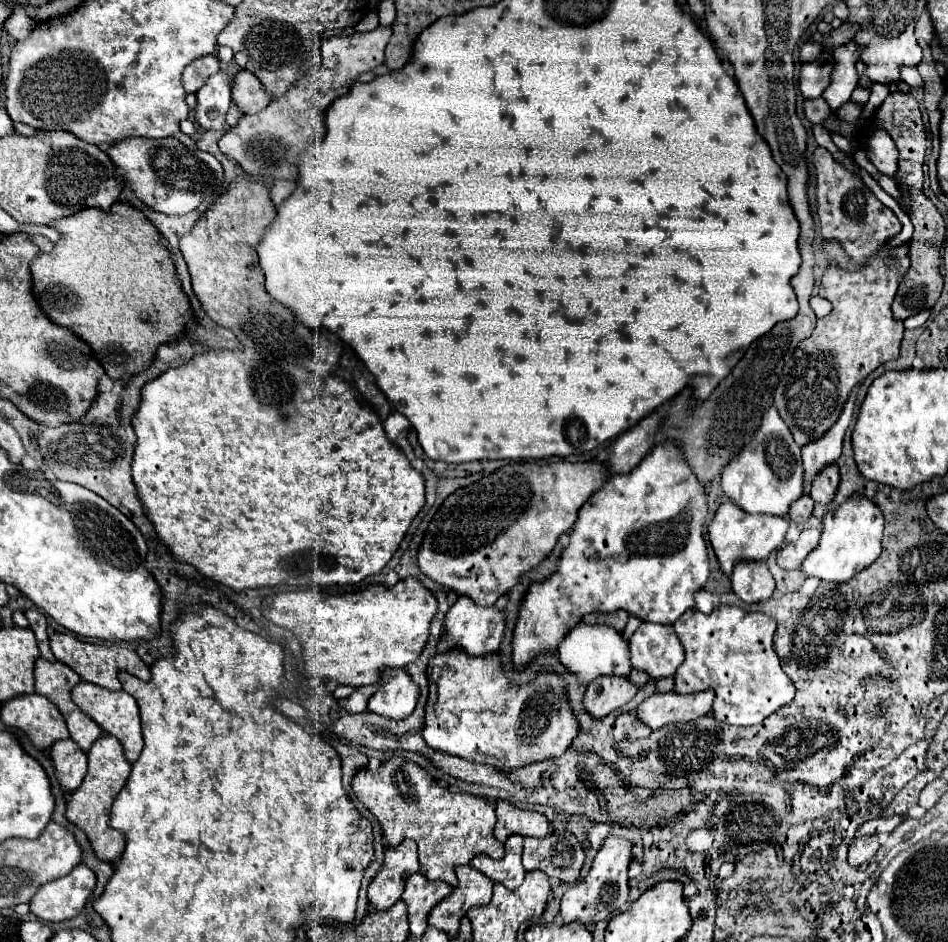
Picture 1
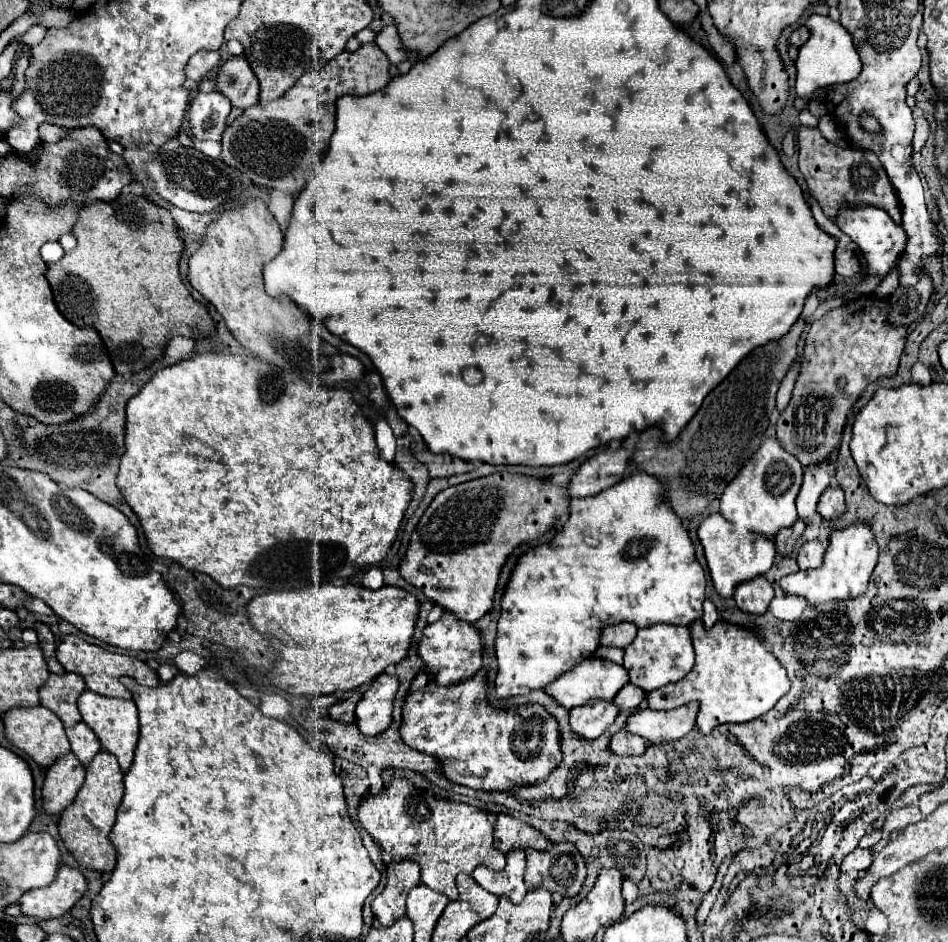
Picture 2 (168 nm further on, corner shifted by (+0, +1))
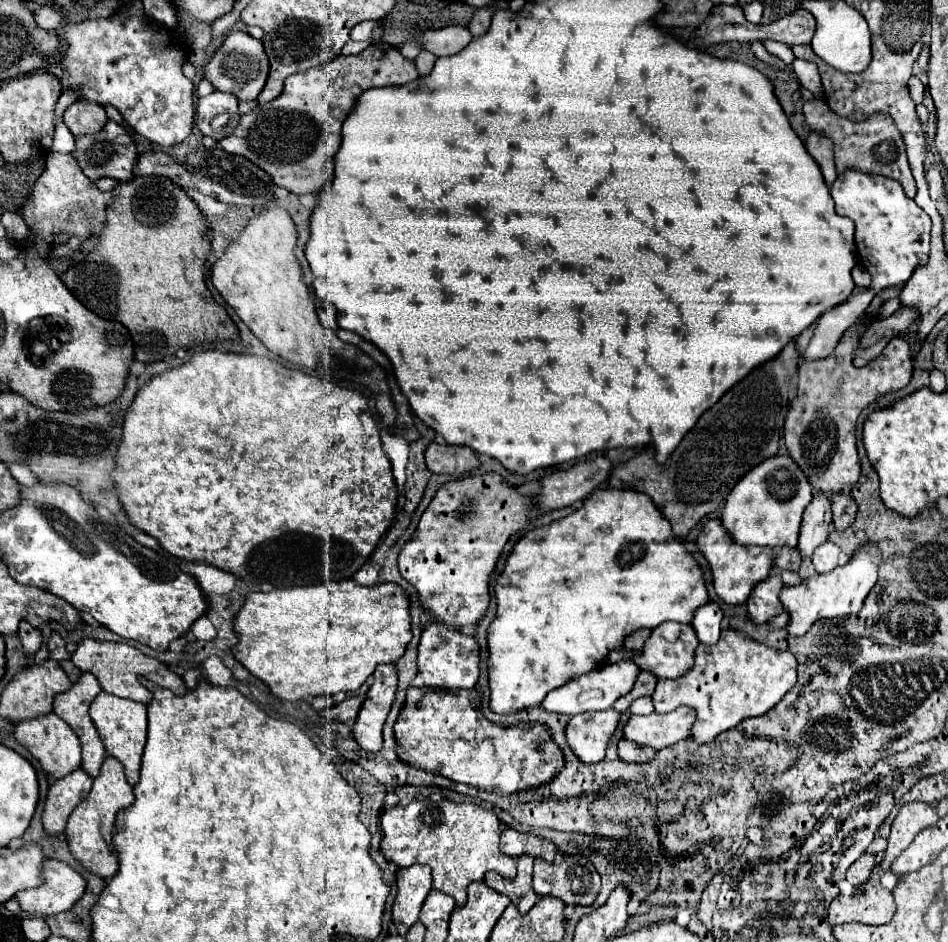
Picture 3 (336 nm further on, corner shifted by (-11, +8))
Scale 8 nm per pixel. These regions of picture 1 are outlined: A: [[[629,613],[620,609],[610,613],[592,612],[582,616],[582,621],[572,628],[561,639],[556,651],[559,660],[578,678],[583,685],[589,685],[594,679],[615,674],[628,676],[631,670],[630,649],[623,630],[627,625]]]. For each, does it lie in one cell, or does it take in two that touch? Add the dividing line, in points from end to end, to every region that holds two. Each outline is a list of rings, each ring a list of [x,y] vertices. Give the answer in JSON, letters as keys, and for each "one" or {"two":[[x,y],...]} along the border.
{"A":{"two":[[581,621],[586,623],[605,623],[622,631]]}}

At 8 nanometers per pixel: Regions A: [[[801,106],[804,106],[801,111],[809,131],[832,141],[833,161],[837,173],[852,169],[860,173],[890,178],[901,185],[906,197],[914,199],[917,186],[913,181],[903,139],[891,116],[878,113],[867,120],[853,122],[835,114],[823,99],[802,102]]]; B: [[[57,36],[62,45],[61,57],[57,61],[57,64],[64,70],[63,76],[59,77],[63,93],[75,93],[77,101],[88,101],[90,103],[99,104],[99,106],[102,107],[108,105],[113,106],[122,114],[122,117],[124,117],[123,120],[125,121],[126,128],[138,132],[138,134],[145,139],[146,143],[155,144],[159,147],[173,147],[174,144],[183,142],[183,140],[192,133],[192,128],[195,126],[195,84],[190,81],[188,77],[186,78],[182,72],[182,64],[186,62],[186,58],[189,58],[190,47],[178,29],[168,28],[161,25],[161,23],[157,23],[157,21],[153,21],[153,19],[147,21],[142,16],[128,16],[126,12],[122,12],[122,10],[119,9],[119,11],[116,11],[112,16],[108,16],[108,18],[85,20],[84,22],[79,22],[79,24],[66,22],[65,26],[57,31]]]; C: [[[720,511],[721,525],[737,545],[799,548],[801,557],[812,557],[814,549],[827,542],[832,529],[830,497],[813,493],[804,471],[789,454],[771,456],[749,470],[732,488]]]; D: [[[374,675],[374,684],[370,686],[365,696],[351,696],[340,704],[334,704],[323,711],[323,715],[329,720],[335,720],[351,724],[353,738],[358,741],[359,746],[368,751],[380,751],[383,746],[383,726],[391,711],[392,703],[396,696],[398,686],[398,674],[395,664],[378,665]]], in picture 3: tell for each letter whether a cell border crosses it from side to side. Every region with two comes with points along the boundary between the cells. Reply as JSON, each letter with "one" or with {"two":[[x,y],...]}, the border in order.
{"A":"one","B":"one","C":{"two":[[813,493],[802,512],[796,542],[797,547]]},"D":{"two":[[365,696],[359,711],[351,722]]}}

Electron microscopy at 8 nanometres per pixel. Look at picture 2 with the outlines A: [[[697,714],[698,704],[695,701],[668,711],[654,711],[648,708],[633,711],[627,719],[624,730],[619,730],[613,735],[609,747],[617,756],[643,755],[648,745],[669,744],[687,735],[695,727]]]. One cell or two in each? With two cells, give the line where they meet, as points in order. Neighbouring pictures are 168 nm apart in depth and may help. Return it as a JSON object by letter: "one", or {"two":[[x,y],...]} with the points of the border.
{"A":{"two":[[624,729],[631,735],[640,736],[648,744]]}}

